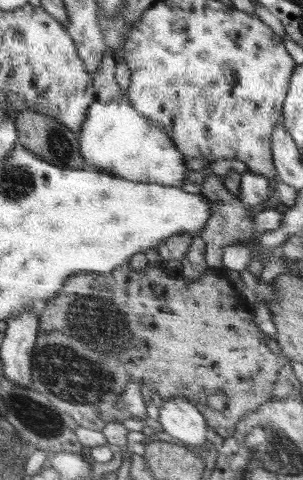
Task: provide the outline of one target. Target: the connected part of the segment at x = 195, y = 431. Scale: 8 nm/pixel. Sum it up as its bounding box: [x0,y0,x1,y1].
[157,397,207,447]

